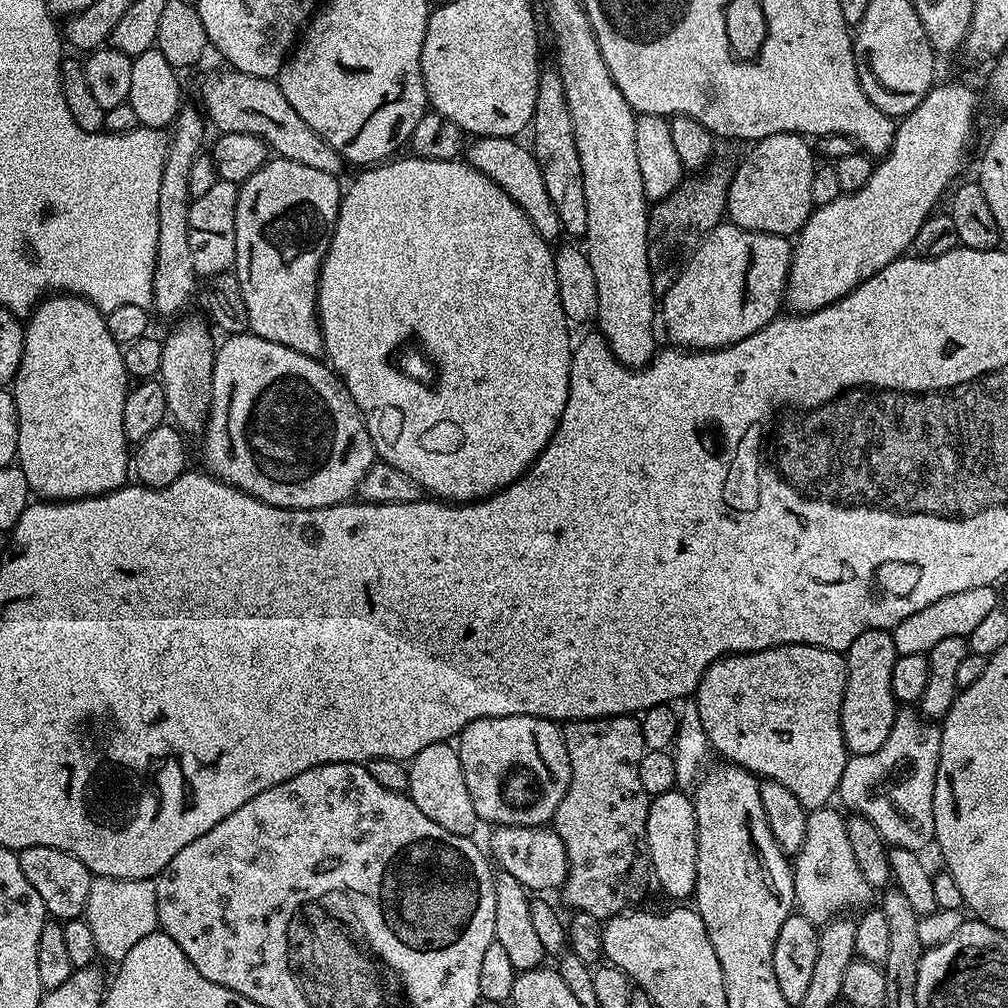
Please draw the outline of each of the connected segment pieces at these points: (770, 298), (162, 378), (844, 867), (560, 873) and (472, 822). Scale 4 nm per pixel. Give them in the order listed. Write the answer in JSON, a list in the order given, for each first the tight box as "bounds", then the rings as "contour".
[{"bounds":[662,222,793,350],"contour":[[[721,222],[700,241],[696,253],[685,264],[684,269],[678,274],[678,278],[672,283],[667,292],[662,296],[662,324],[668,327],[668,336],[673,345],[679,346],[685,350],[707,350],[710,348],[725,348],[727,344],[734,342],[742,342],[746,338],[750,338],[750,334],[754,334],[758,330],[762,330],[762,326],[766,326],[770,321],[775,320],[781,311],[782,305],[786,300],[788,290],[788,271],[792,265],[792,249],[793,241],[786,236],[775,236],[774,234],[766,234],[765,232],[751,232],[745,228],[739,228],[731,222]]]},{"bounds":[158,316,217,437],"contour":[[[187,316],[177,319],[173,323],[177,324],[173,326],[172,333],[166,338],[163,337],[162,366],[158,379],[166,394],[166,406],[171,419],[189,437],[199,437],[208,422],[208,411],[212,405],[212,379],[217,345],[214,340],[212,344],[212,336],[208,333],[207,323],[204,325],[196,317]]]},{"bounds":[792,806,869,926],"contour":[[[832,806],[813,808],[808,812],[806,838],[800,851],[795,853],[792,877],[795,911],[811,924],[823,926],[837,919],[843,908],[859,909],[869,903],[868,883],[866,878],[862,878],[862,870],[858,870],[854,850],[850,850],[850,838],[846,838],[846,819],[843,815],[839,816]]]},{"bounds":[487,824,568,894],"contour":[[[497,824],[491,831],[487,851],[499,871],[518,878],[518,882],[522,882],[522,886],[532,894],[548,894],[544,892],[550,891],[551,888],[559,889],[563,885],[564,879],[568,877],[568,859],[562,838],[558,838],[551,827],[531,828]]]},{"bounds":[406,742,478,837],"contour":[[[445,742],[426,746],[407,765],[408,788],[406,795],[430,818],[430,822],[438,822],[442,830],[450,830],[450,834],[471,837],[478,825],[478,817],[474,810],[474,802],[470,802],[470,792],[466,790],[466,778],[462,778],[462,762],[459,751],[451,743]]]}]

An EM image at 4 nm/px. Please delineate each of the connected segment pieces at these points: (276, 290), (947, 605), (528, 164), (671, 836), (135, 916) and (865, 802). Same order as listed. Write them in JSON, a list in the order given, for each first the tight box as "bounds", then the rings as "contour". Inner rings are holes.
[{"bounds":[234,158,342,358],"contour":[[[272,158],[263,164],[250,178],[239,185],[238,206],[236,207],[236,263],[234,271],[238,278],[238,286],[242,286],[242,298],[246,298],[246,314],[251,335],[266,338],[270,342],[278,342],[290,350],[298,350],[298,354],[306,354],[317,358],[324,356],[324,335],[320,329],[320,318],[316,311],[316,288],[320,285],[320,267],[324,255],[334,234],[334,226],[340,213],[340,198],[342,195],[341,181],[330,174],[322,174],[322,170],[314,170],[310,166],[302,166],[302,162]]]},{"bounds":[891,584,998,655],"contour":[[[990,584],[974,586],[974,590],[962,590],[958,594],[946,594],[946,598],[938,598],[938,602],[930,602],[930,606],[910,614],[910,618],[902,618],[891,628],[892,641],[899,655],[927,654],[929,650],[942,638],[952,638],[954,636],[967,637],[978,625],[987,618],[990,610],[998,606],[996,600],[997,589]]]},{"bounds":[467,136,562,242],"contour":[[[477,136],[467,149],[467,163],[486,174],[486,178],[490,178],[498,186],[502,186],[509,201],[528,215],[532,225],[540,231],[542,239],[556,242],[562,236],[558,210],[554,208],[550,194],[546,192],[546,182],[542,182],[542,170],[540,163],[536,161],[536,153],[531,147],[524,145],[523,148],[520,142],[510,136]]]},{"bounds":[646,790,696,902],"contour":[[[673,790],[661,796],[651,797],[648,805],[648,821],[646,822],[646,838],[648,839],[648,863],[651,875],[660,883],[660,888],[668,896],[673,896],[673,901],[684,902],[696,890],[696,815],[692,805],[692,796],[684,790]]]},{"bounds":[83,876,158,962],"contour":[[[109,876],[95,877],[90,886],[90,894],[86,894],[83,920],[90,926],[94,933],[97,953],[113,962],[119,962],[130,954],[130,950],[137,942],[142,942],[146,934],[157,931],[158,928],[158,902],[156,901],[156,881],[127,880],[126,878],[110,878]]]},{"bounds":[838,706,942,853],"contour":[[[904,706],[897,711],[894,726],[890,734],[886,734],[886,742],[882,742],[882,746],[878,746],[874,754],[849,755],[846,770],[842,774],[838,800],[841,800],[846,807],[852,808],[848,810],[855,815],[864,816],[870,822],[874,822],[874,830],[882,834],[885,845],[923,853],[924,847],[935,841],[934,782],[938,774],[938,758],[942,750],[940,730],[939,723],[925,718],[915,707]]]}]

